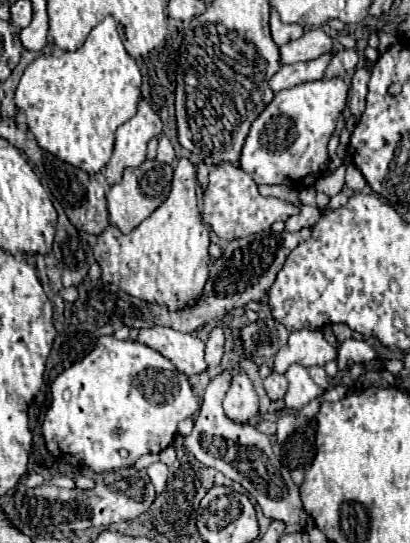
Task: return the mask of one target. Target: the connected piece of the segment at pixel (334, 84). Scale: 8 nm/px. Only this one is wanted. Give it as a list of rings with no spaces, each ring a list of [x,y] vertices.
[[[329,78],[329,80],[305,82],[305,84],[293,86],[275,94],[271,104],[255,118],[255,122],[249,128],[249,134],[241,148],[239,168],[247,172],[255,184],[285,184],[285,186],[295,186],[295,188],[313,186],[315,180],[321,176],[319,170],[323,162],[327,160],[327,142],[335,130],[341,110],[345,108],[347,90],[349,86],[341,78]]]

